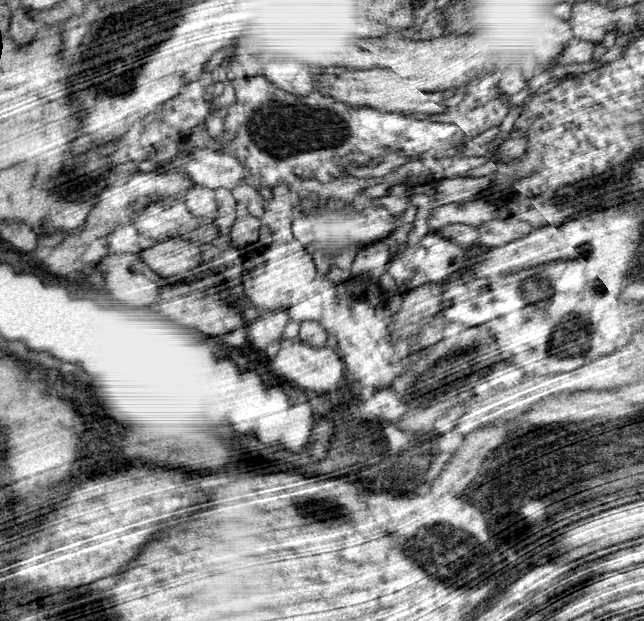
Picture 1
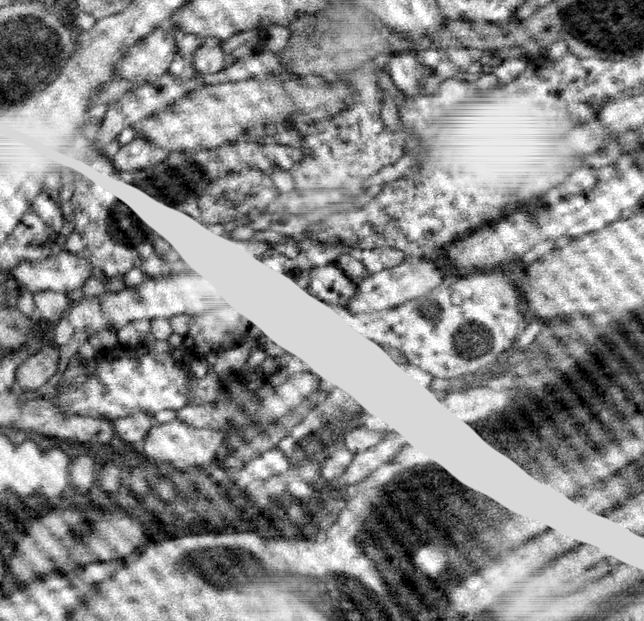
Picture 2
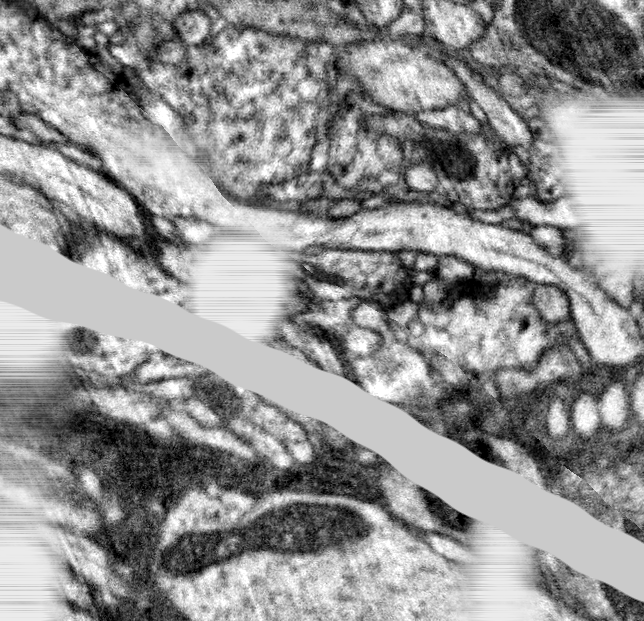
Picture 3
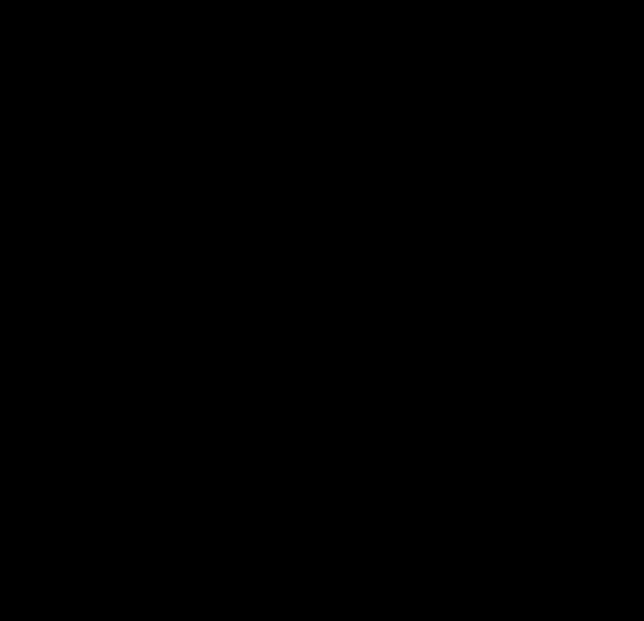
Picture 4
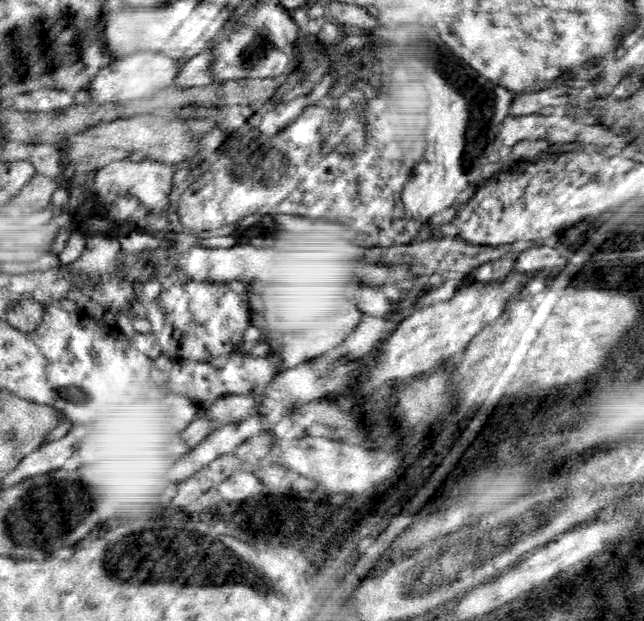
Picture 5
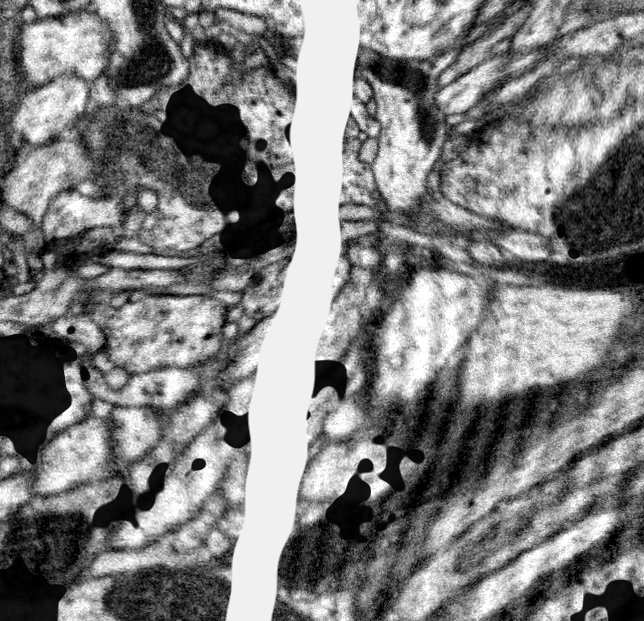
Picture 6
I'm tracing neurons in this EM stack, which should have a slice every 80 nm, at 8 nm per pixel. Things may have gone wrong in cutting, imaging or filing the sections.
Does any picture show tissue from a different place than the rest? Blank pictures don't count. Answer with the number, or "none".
none

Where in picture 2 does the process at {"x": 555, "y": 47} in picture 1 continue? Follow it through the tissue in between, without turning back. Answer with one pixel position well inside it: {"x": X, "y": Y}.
{"x": 404, "y": 68}

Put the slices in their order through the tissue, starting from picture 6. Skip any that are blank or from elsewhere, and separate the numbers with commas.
6, 5, 3, 2, 1

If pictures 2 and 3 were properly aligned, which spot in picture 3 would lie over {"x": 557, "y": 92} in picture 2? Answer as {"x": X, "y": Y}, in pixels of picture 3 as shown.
{"x": 2, "y": 38}

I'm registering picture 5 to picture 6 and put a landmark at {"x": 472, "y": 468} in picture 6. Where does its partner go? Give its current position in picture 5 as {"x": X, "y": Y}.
{"x": 426, "y": 489}

